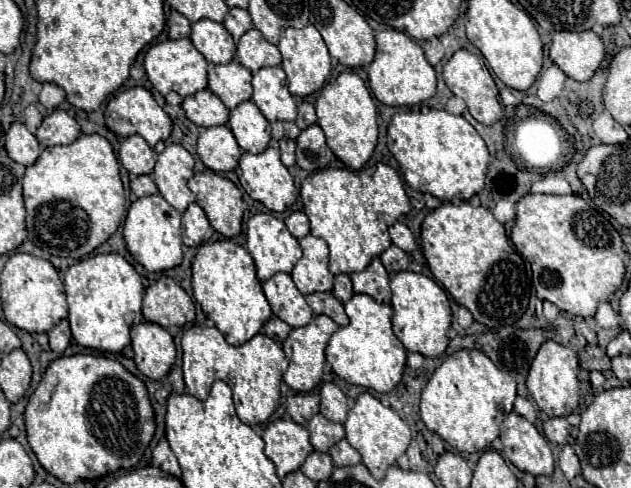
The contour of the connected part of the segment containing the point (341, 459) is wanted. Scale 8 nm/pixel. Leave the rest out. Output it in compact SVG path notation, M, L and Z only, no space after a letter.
M338 441L332 449L330 449L330 457L334 461L336 467L344 467L344 465L358 465L360 463L360 453L346 441Z

